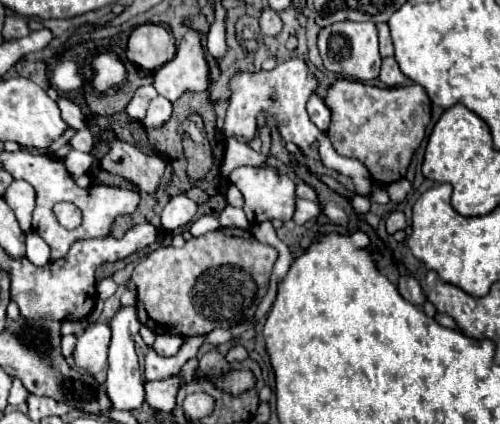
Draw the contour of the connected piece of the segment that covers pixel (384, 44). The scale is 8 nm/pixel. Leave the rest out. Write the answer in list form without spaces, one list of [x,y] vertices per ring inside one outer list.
[[[379,23],[377,25],[377,31],[379,31],[379,55],[383,59],[385,57],[391,57],[393,55],[393,43],[391,43],[391,37],[389,37],[387,23]]]

